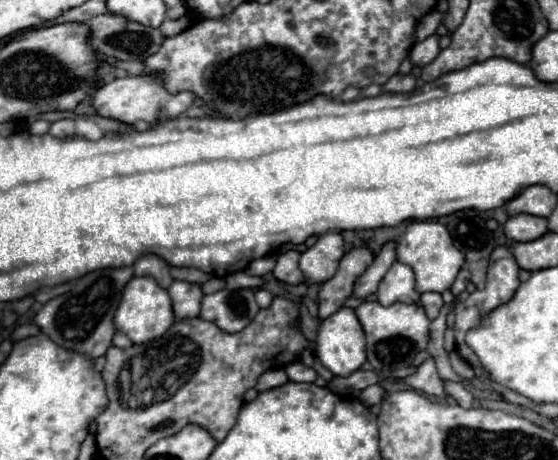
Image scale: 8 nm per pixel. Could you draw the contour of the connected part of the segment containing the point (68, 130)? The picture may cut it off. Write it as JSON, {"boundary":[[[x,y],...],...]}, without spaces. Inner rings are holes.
{"boundary":[[[58,120],[58,122],[52,122],[50,134],[56,136],[56,138],[70,138],[70,136],[74,136],[74,120]]]}

